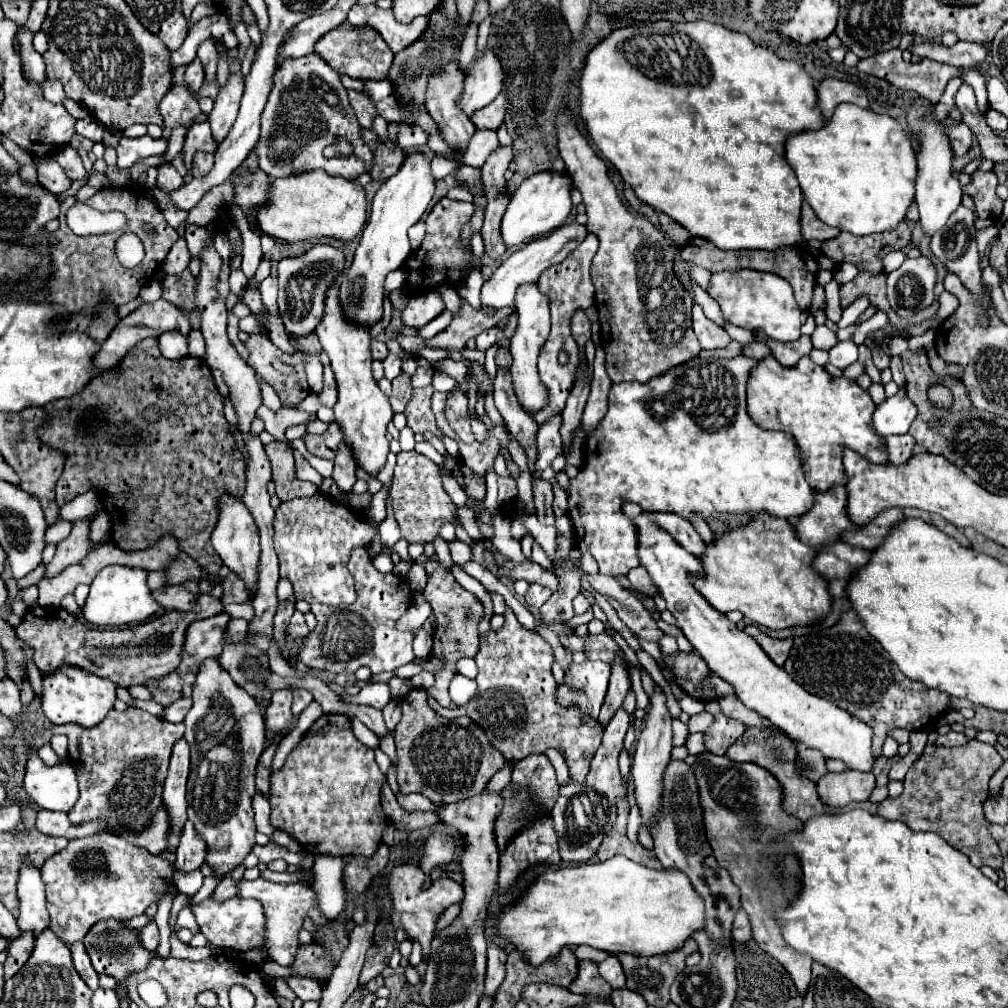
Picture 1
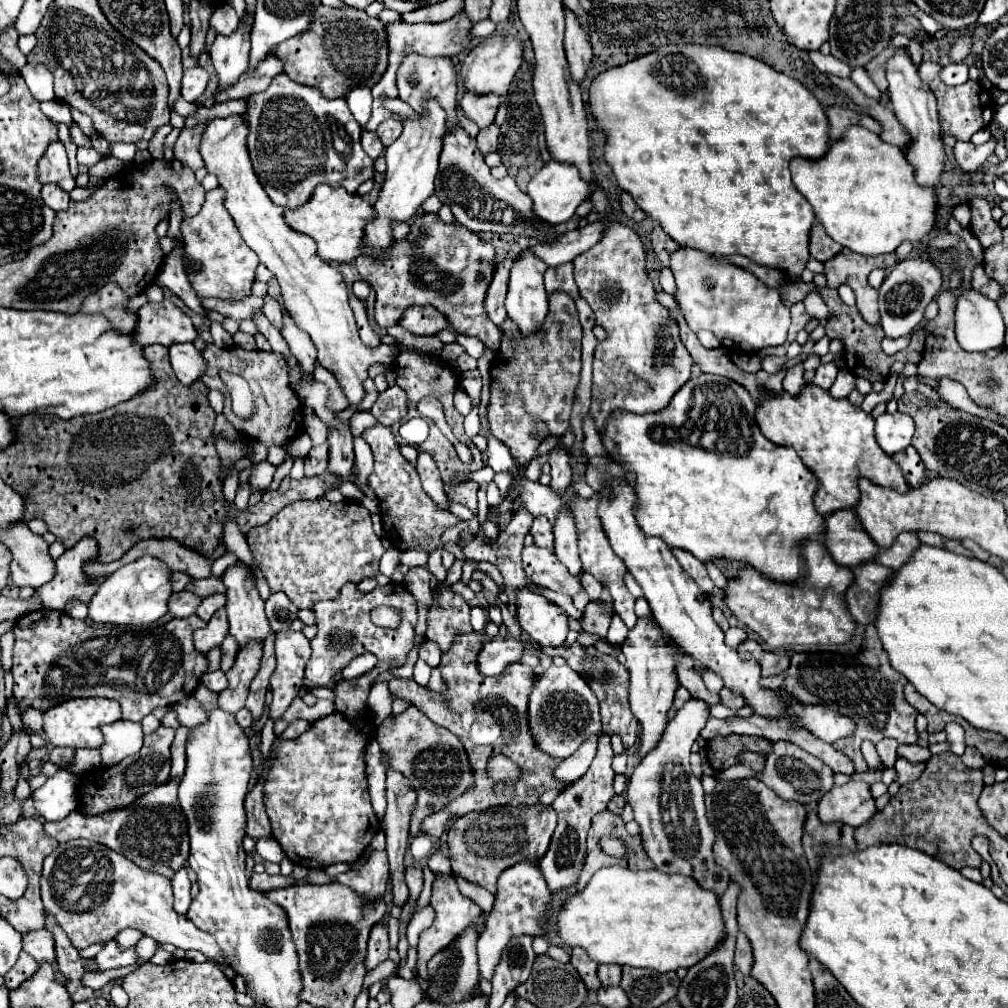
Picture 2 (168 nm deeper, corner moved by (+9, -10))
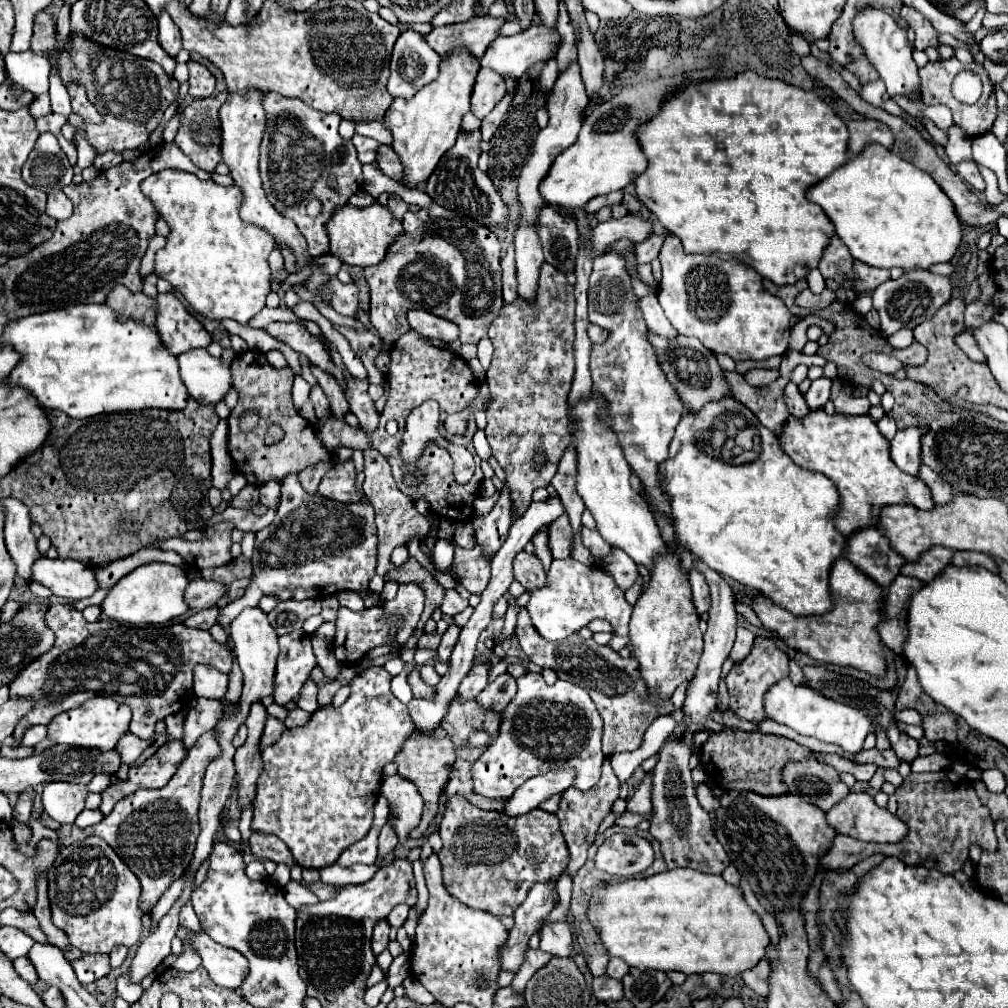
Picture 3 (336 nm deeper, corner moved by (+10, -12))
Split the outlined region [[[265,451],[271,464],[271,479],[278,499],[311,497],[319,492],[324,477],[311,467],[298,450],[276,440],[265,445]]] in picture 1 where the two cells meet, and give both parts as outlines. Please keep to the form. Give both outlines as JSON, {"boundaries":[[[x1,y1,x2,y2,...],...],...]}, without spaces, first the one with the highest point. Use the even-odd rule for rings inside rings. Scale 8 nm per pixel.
{"boundaries":[[[275,442,265,445,266,455,271,464,271,479,275,485,275,495,281,500,311,497,318,488,313,483,297,480,293,448,284,442]],[[293,450,293,460,295,462,295,475,297,480,313,483,316,488,322,485,322,479,324,477,314,467,311,467,308,460,298,450]]]}

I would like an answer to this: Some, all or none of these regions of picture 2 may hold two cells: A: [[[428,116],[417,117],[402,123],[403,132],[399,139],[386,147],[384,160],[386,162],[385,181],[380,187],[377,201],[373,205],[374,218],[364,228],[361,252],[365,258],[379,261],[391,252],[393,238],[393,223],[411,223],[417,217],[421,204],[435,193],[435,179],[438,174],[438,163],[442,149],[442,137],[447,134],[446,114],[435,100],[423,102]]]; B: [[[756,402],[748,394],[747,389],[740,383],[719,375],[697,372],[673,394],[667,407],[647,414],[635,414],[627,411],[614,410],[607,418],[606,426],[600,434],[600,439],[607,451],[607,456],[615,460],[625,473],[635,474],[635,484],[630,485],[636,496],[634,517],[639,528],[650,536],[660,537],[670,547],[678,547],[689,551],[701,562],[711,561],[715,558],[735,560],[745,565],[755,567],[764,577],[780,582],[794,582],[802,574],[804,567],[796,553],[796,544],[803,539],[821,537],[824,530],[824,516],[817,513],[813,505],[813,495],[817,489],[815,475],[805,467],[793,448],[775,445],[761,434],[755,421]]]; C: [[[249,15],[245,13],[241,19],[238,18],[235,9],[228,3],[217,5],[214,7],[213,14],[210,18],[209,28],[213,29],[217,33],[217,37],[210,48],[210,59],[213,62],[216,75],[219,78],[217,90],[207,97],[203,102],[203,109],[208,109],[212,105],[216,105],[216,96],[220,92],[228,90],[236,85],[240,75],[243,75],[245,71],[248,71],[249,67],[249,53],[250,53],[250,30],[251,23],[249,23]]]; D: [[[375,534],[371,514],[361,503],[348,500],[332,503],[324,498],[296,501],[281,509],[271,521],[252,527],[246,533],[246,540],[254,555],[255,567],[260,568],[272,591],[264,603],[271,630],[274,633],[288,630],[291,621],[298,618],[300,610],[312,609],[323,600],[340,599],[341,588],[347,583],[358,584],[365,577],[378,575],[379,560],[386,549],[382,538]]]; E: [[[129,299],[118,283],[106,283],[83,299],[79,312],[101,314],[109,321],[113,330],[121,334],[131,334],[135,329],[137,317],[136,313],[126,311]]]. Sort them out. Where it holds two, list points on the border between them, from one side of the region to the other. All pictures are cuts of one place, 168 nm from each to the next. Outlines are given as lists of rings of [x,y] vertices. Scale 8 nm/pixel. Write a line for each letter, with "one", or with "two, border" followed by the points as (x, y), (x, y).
A: one
B: one
C: two, border (240, 19), (238, 26), (233, 32), (218, 35)
D: two, border (271, 592), (281, 591), (299, 610)
E: one

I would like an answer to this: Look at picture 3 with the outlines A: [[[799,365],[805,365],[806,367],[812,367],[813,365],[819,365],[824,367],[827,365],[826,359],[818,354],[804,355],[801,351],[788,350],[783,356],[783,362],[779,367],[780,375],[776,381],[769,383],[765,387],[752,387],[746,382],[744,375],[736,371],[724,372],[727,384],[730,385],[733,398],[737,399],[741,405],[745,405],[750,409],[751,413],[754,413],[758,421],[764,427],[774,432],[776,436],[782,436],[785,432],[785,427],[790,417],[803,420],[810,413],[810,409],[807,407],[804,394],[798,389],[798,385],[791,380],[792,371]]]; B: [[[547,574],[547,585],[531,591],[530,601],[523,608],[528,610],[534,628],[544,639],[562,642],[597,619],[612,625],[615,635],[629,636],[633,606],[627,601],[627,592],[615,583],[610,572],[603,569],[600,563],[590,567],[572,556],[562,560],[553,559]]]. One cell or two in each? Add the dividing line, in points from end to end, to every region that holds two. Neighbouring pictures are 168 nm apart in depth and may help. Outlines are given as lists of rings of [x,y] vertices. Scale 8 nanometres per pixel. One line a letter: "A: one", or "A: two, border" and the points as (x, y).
A: two, border (790, 381), (783, 388), (782, 397), (784, 406), (791, 416)
B: one

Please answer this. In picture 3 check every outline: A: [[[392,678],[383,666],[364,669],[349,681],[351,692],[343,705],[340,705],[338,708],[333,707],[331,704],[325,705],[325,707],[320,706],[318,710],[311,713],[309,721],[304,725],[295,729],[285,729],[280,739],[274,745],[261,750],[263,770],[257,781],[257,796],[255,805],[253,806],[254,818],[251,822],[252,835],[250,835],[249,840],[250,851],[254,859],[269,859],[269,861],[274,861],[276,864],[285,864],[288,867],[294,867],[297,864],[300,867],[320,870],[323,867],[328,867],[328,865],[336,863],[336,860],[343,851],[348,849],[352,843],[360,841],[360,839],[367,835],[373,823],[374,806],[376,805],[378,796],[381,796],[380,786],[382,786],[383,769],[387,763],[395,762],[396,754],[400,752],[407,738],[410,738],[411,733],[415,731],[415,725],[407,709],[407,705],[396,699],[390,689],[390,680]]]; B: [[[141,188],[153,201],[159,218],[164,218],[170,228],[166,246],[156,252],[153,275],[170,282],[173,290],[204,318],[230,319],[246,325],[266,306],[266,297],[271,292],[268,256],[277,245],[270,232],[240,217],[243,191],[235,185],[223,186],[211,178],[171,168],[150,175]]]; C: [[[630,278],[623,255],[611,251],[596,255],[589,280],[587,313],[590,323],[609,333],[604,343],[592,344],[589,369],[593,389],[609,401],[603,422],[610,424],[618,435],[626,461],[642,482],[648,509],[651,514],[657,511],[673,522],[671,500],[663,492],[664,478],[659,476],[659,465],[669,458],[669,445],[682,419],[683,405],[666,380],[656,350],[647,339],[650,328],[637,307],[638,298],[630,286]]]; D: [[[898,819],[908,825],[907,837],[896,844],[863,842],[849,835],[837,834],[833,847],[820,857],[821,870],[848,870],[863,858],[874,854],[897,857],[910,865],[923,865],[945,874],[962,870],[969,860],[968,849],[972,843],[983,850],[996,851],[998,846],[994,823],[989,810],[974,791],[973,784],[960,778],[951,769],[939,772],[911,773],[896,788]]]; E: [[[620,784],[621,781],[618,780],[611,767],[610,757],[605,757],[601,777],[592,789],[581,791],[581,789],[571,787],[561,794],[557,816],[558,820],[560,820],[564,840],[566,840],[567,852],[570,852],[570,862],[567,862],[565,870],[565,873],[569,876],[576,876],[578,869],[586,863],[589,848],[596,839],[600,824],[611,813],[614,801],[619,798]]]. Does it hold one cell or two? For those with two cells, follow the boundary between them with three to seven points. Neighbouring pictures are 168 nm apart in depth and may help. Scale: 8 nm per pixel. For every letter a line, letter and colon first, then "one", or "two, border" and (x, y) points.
A: two, border (252, 834), (275, 834), (285, 844), (297, 863)
B: one
C: one
D: one
E: one

